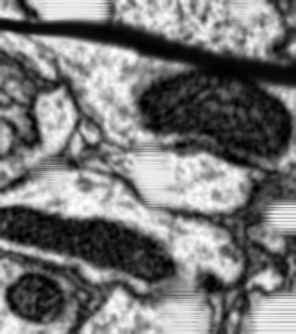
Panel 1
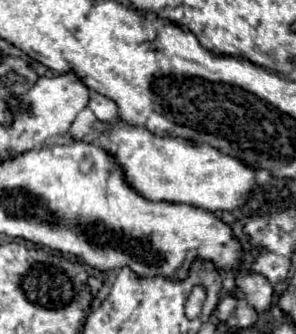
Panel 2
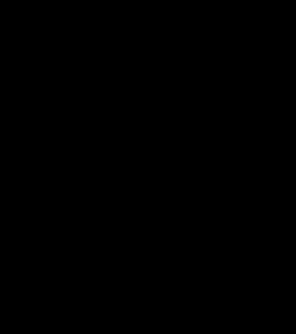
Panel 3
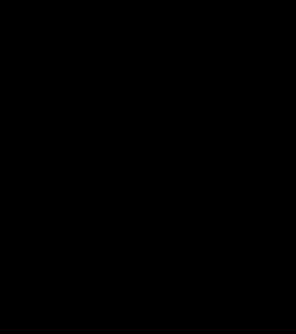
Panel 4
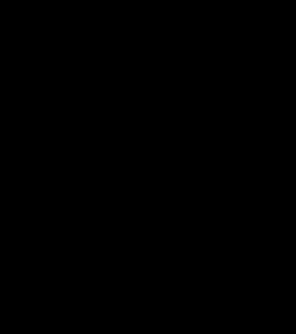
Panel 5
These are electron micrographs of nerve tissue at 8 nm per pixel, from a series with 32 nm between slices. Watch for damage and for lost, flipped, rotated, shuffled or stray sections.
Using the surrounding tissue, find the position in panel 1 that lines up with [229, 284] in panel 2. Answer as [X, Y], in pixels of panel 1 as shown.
[232, 296]

